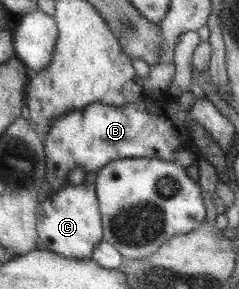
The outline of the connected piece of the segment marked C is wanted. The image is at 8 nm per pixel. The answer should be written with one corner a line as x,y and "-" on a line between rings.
84,180
80,185
64,186
50,197
43,197
37,211
37,230
39,241
46,245
46,249
77,260
90,258
96,245
103,240
95,184

